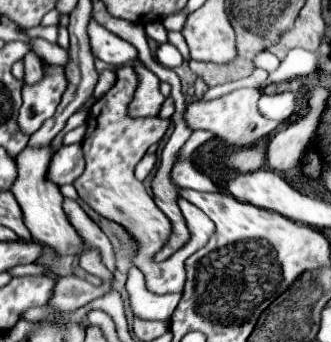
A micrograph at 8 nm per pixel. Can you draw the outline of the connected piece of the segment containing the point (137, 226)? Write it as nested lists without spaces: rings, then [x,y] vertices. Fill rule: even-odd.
[[[130,65],[118,69],[116,85],[100,99],[104,105],[96,105],[88,115],[88,133],[82,143],[86,169],[84,173],[72,183],[80,195],[80,199],[90,205],[98,215],[106,217],[108,221],[118,223],[124,227],[130,237],[136,241],[138,251],[132,259],[132,265],[138,267],[146,277],[146,289],[164,295],[164,293],[182,293],[186,271],[162,271],[162,267],[154,261],[154,255],[164,247],[172,233],[170,219],[158,209],[154,199],[146,193],[144,183],[134,179],[136,163],[146,155],[148,147],[158,143],[166,129],[172,125],[170,119],[160,117],[146,117],[146,119],[132,119],[128,117],[128,103],[136,91],[138,77]]]

